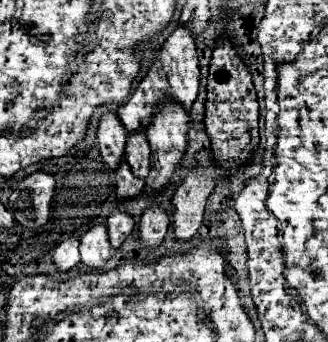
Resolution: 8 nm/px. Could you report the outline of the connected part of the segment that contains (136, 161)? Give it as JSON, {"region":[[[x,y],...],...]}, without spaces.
{"region":[[[144,130],[128,136],[126,160],[128,160],[128,166],[132,168],[132,172],[138,178],[146,178],[148,176],[148,172],[150,172],[150,146],[148,146]]]}

